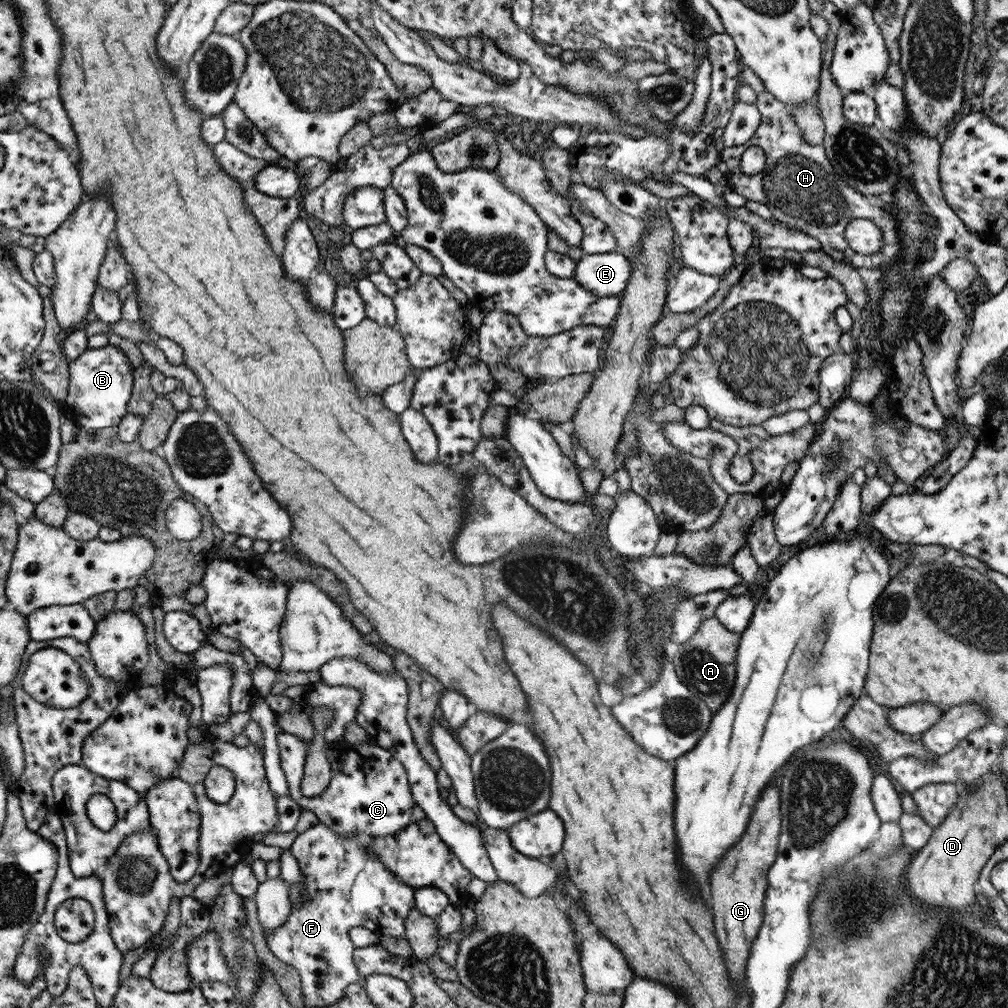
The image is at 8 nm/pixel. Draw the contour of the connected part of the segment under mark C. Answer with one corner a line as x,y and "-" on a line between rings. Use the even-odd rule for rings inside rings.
279,731
277,743
280,766
288,783
288,796
292,797
302,810
310,809
315,812
320,821
335,829
341,837
351,837
360,833
370,837
385,837
406,828
412,822
415,800
407,770
391,752
381,746
370,740
352,745
344,738
327,742
323,749
332,765
331,781
322,794
308,797
302,793
302,780
310,745
284,731

